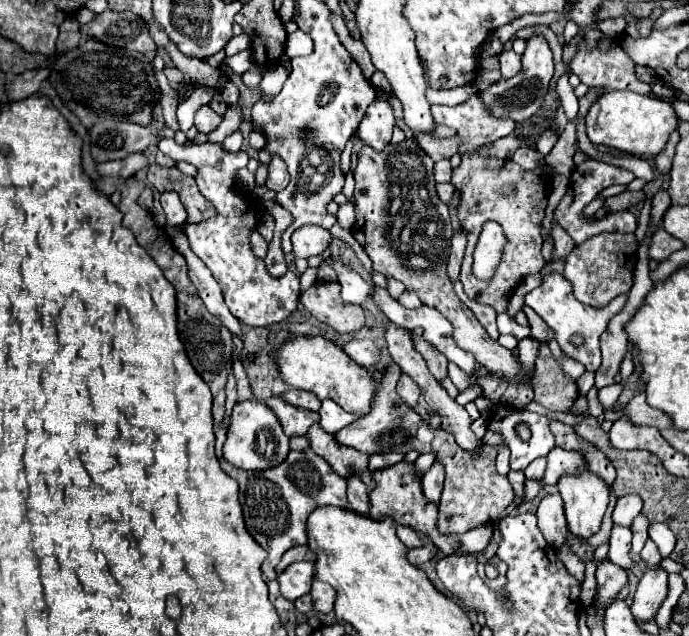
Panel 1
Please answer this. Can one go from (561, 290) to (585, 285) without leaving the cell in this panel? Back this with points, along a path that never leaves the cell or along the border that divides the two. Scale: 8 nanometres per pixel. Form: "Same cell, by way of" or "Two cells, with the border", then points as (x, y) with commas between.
Two cells, with the border (563, 274), (565, 279), (572, 285), (573, 295), (581, 303), (591, 307), (603, 308), (615, 297), (628, 294)

